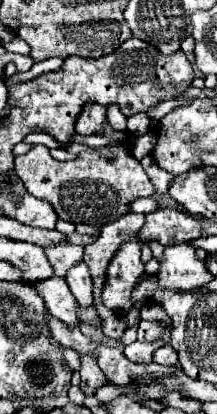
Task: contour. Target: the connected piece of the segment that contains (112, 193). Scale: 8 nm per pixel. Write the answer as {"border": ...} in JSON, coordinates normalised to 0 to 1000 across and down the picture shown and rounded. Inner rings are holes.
{"border":[[[507,295],[470,300],[470,324],[507,338],[498,357],[525,367],[525,382],[498,386],[470,367],[396,357],[341,386],[267,391],[230,377],[230,362],[203,348],[157,348],[120,372],[74,377],[74,420],[111,440],[111,449],[147,464],[147,473],[212,483],[258,507],[267,527],[341,541],[415,541],[415,546],[479,546],[553,527],[562,517],[599,512],[599,493],[618,478],[700,473],[719,459],[654,411],[645,391],[599,377],[590,333],[599,319],[544,319],[516,309]]]}

